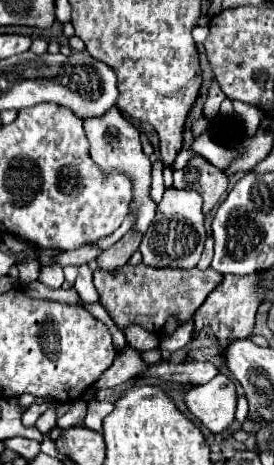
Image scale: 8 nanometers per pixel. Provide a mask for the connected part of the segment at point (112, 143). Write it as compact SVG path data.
M113 107L111 111L107 111L107 115L103 115L103 119L83 119L83 129L85 135L89 139L89 153L91 159L107 173L111 169L121 169L125 171L131 181L133 181L133 201L131 201L131 211L139 211L137 215L137 223L135 223L135 231L145 233L147 227L151 225L153 217L155 217L155 203L149 197L149 189L151 189L151 161L149 157L141 151L141 137L137 127L117 109Z

